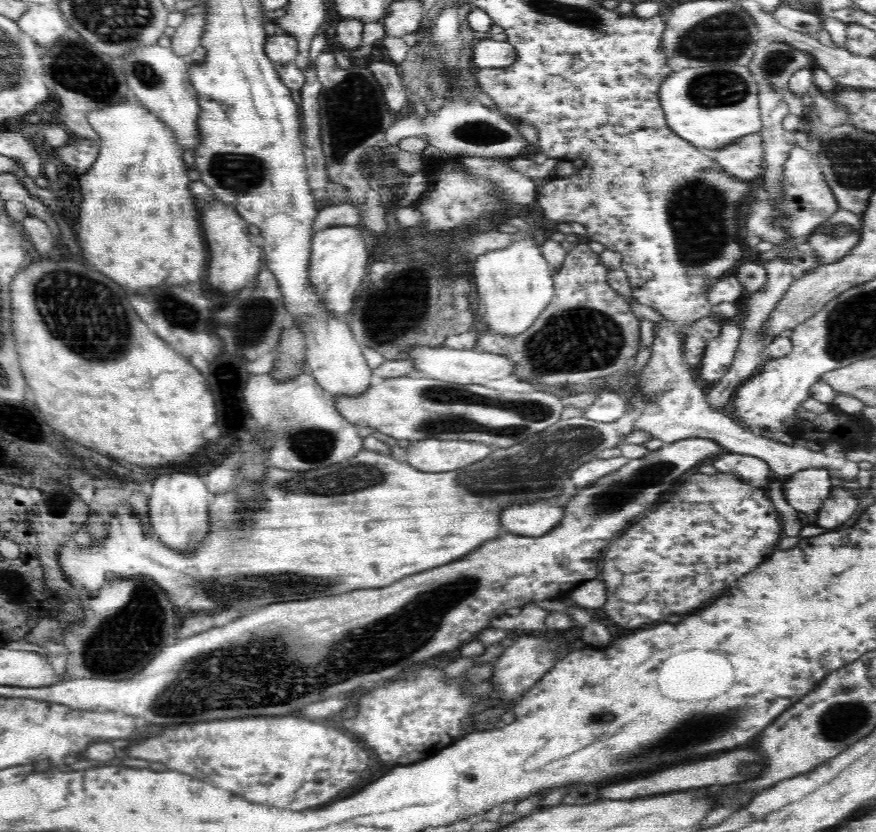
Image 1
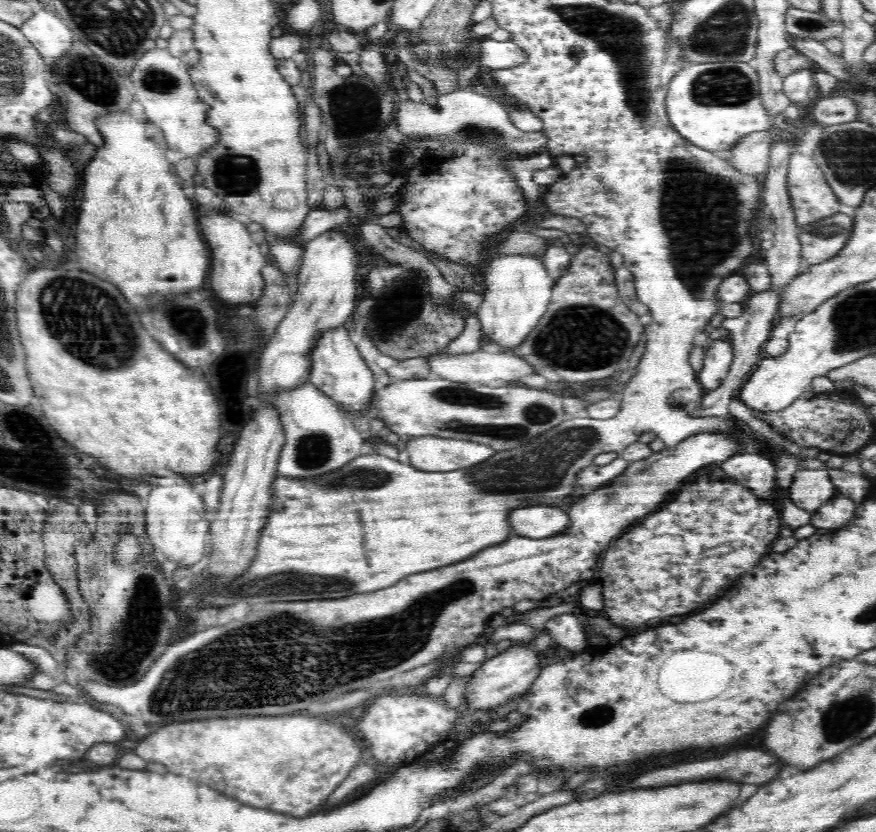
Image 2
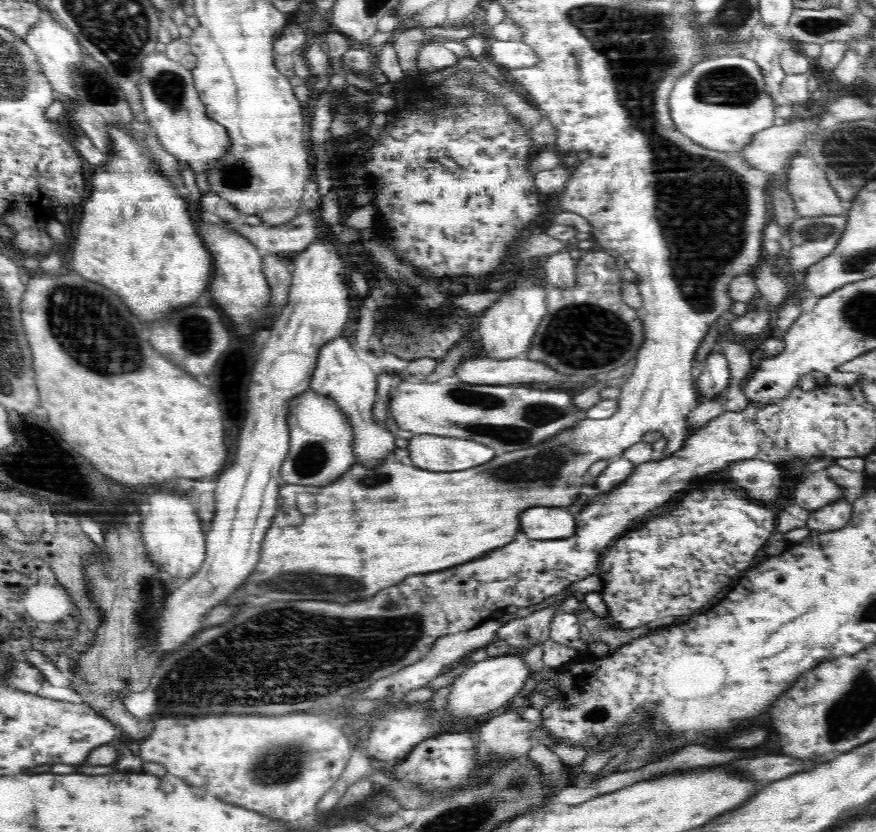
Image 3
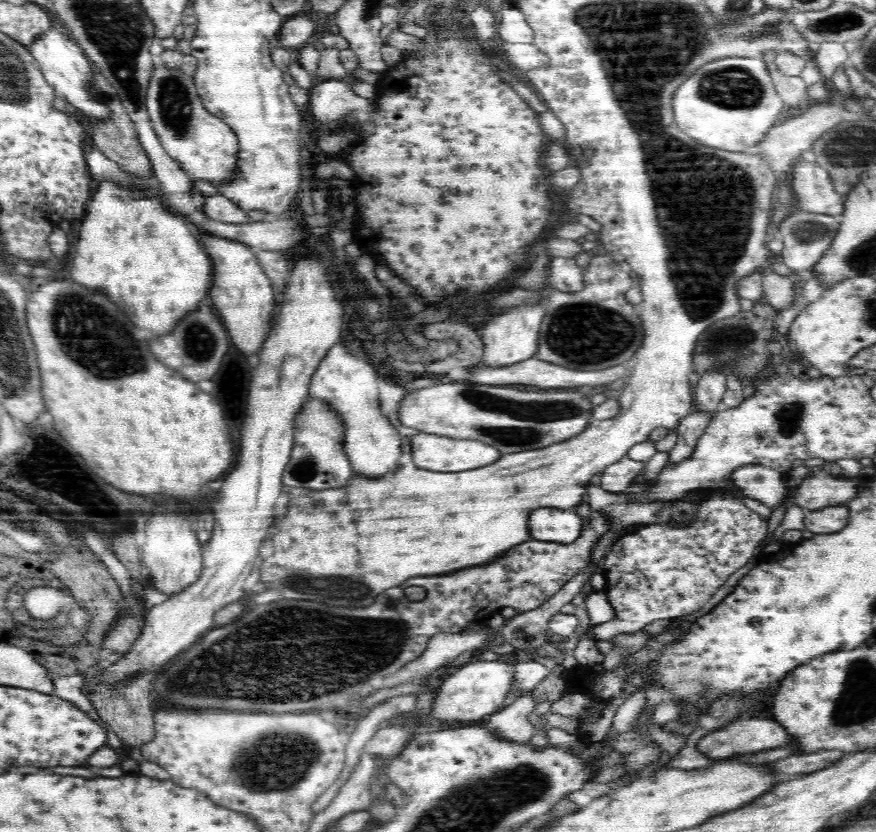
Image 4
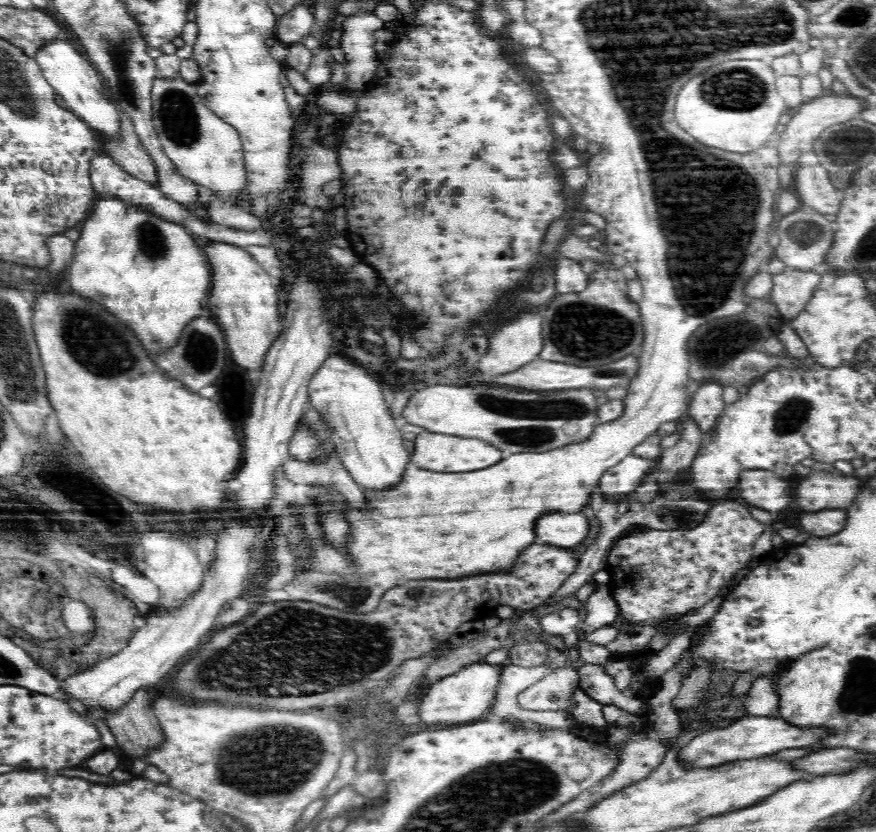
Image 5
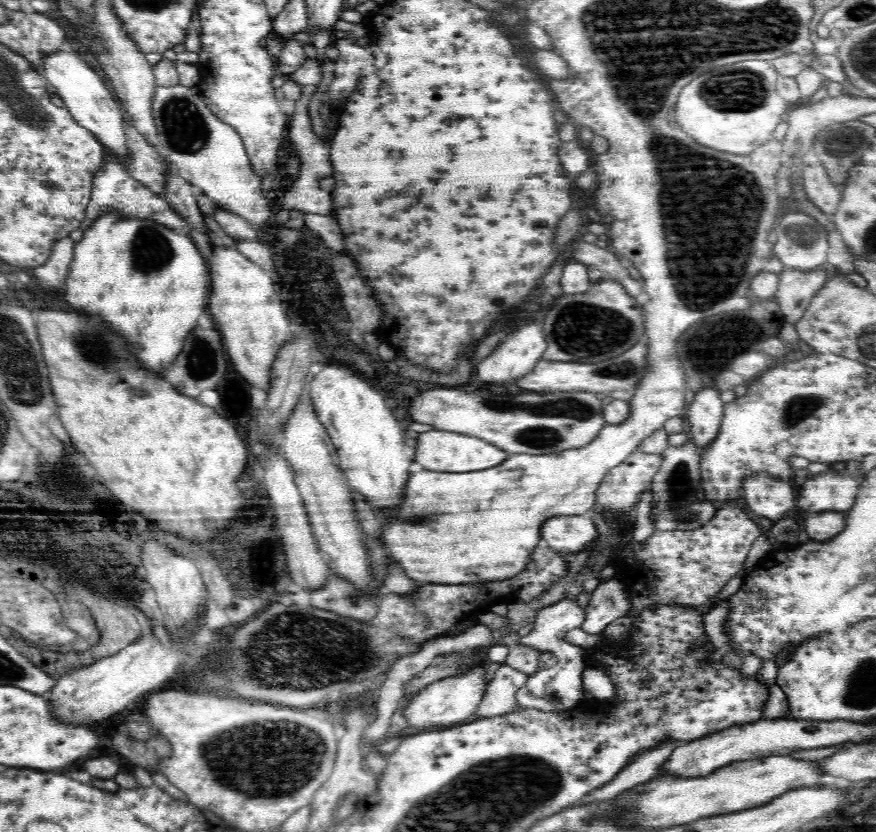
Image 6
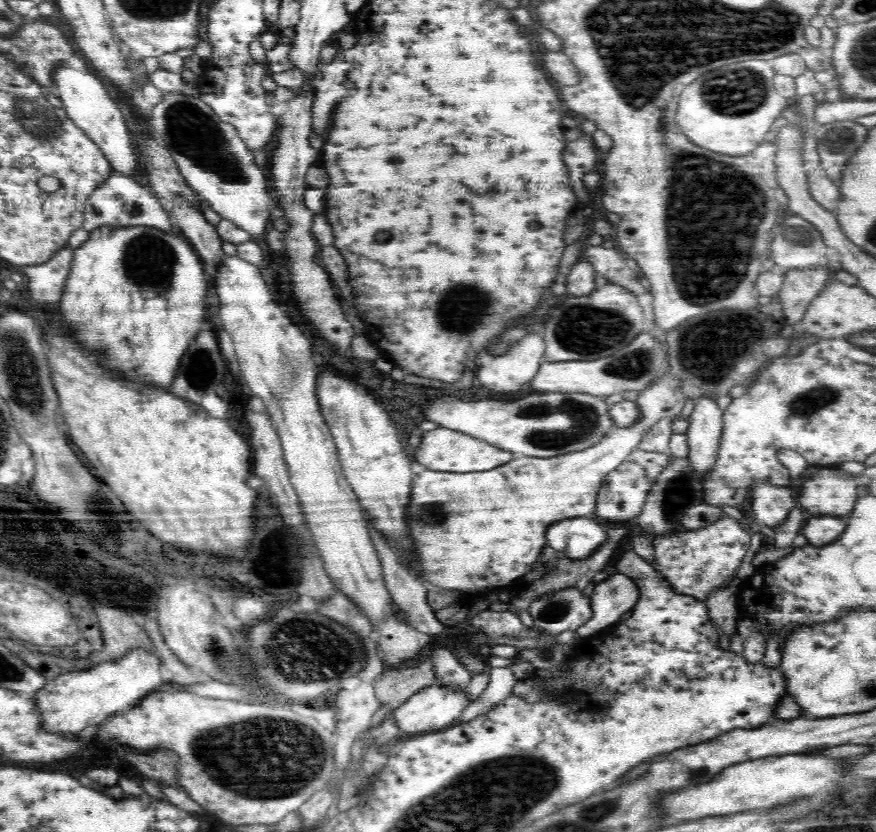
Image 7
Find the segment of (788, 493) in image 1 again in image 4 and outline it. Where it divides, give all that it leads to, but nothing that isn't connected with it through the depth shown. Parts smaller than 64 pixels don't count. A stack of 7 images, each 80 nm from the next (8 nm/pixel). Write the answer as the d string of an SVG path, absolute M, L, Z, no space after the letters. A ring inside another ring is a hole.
M826 471L816 472L806 478L796 492L796 504L808 510L820 510L824 506L844 504L846 500L856 498L856 482L836 480L846 476L830 476Z

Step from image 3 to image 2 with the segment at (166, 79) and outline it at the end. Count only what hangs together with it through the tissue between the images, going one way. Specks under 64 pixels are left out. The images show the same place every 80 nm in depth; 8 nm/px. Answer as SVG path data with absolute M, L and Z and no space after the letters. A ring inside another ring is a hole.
M156 47L145 52L137 60L127 83L135 99L144 107L146 120L152 121L163 132L164 144L168 149L196 160L217 143L219 130L212 128L205 119L209 106L200 100L188 74L188 66L172 56L167 48Z

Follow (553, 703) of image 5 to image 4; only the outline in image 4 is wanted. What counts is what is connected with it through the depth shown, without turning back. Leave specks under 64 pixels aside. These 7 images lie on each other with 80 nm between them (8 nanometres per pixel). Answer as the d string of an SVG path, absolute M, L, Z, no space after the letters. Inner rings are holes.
M527 691L505 709L496 711L488 722L488 728L492 728L496 736L504 740L530 744L536 728L529 722L527 716L535 706L532 691Z

